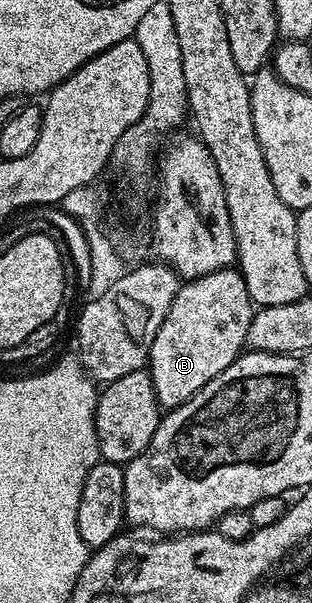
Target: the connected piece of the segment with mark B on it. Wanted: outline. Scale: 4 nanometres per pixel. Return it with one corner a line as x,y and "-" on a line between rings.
240,269
211,272
182,284
159,332
155,332
147,363
155,396
162,408
182,406
199,388
219,376
223,368
241,357
254,313

